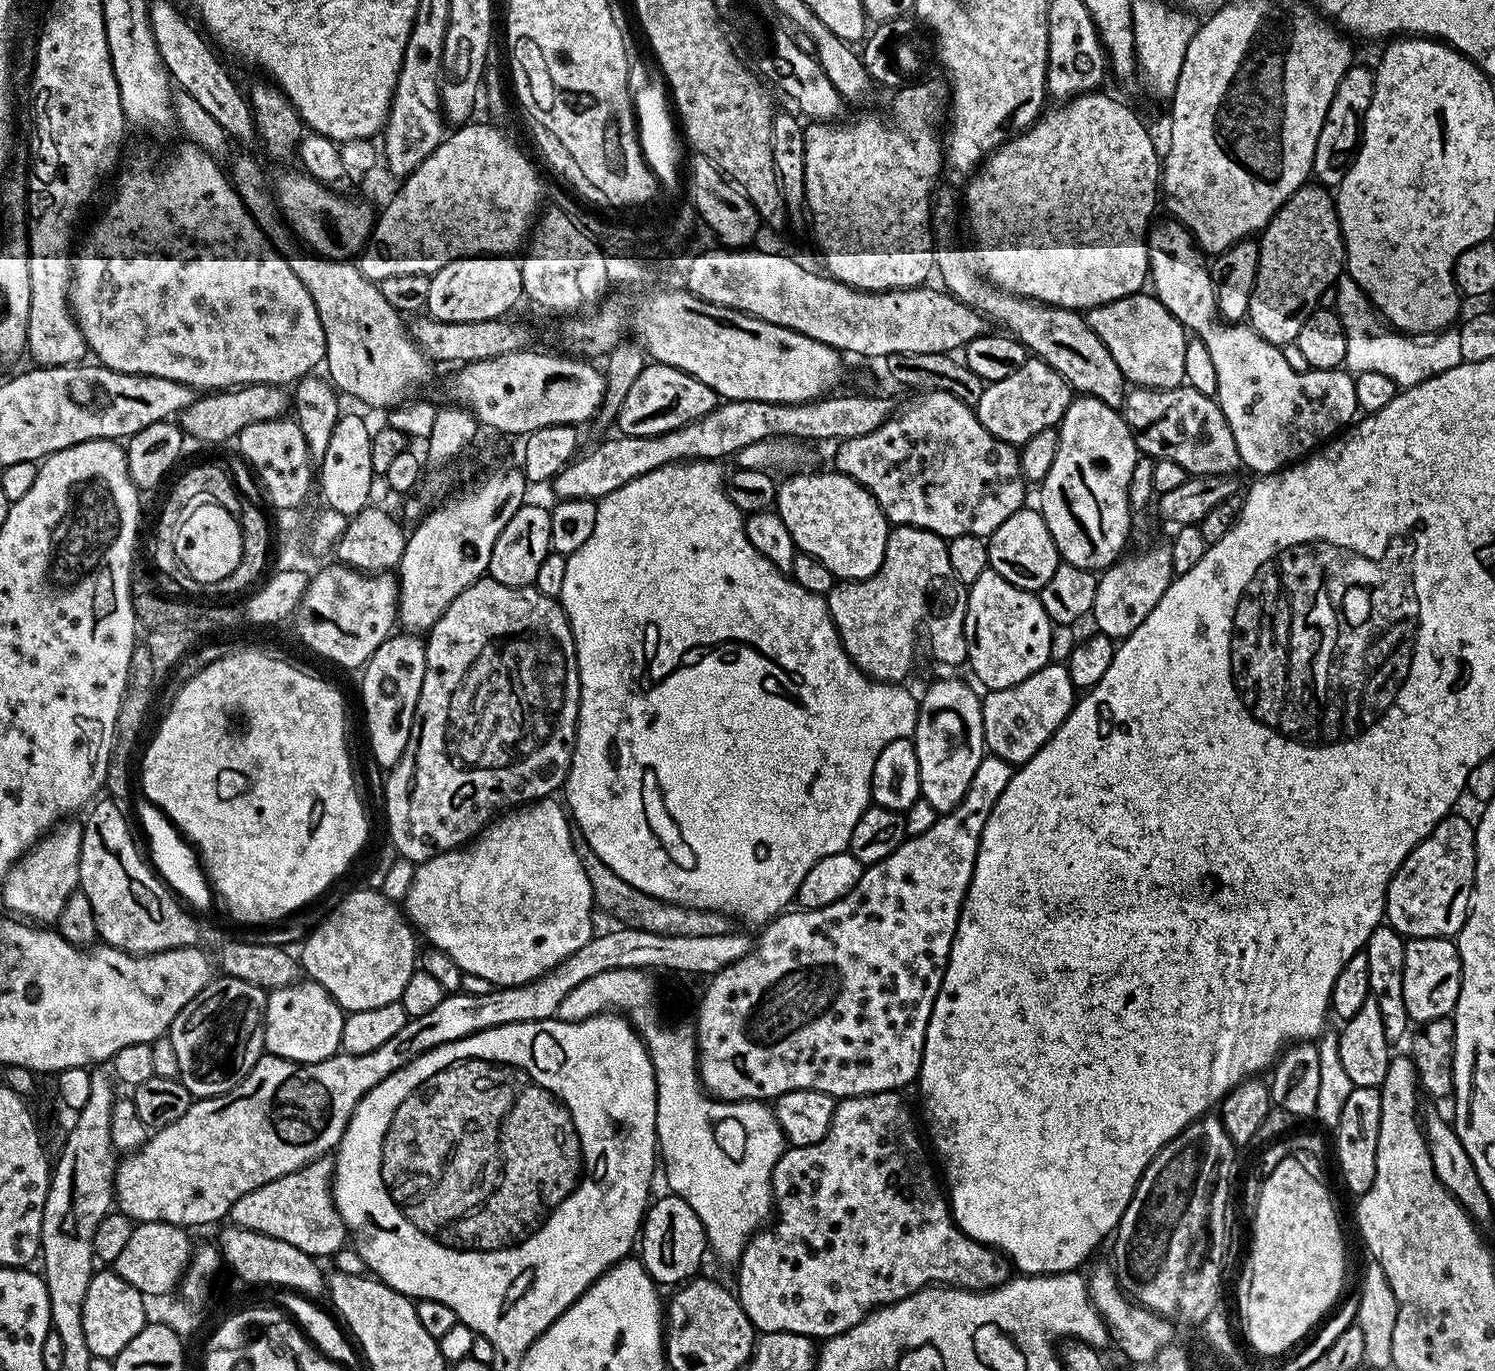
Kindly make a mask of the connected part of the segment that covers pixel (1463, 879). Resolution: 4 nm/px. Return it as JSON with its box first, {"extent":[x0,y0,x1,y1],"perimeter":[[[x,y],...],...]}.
{"extent":[1386,814,1476,938],"perimeter":[[[1449,814],[1434,826],[1434,830],[1402,862],[1388,884],[1386,920],[1405,938],[1443,936],[1452,938],[1459,933],[1472,903],[1472,885],[1476,883],[1476,829],[1464,816]]]}

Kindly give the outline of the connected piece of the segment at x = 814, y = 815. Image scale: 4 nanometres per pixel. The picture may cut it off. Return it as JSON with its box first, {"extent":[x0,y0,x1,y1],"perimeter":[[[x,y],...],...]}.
{"extent":[558,460,920,926],"perimeter":[[[715,460],[667,464],[658,470],[650,470],[650,474],[642,478],[634,478],[634,482],[626,482],[626,486],[614,490],[597,503],[598,522],[594,522],[594,534],[590,534],[590,538],[586,538],[586,542],[582,542],[582,546],[578,546],[578,550],[574,550],[567,557],[566,579],[562,582],[562,594],[558,599],[564,613],[568,615],[568,624],[572,627],[580,675],[580,709],[576,723],[576,745],[572,751],[568,779],[562,785],[562,793],[564,792],[563,799],[570,809],[571,819],[579,835],[580,832],[584,835],[583,843],[589,844],[594,854],[598,854],[598,858],[602,858],[602,862],[606,862],[606,866],[610,866],[610,870],[618,874],[618,878],[630,882],[630,886],[659,900],[668,900],[672,904],[684,904],[687,908],[715,908],[718,912],[735,914],[737,917],[740,915],[742,919],[749,920],[752,924],[763,926],[785,911],[791,905],[788,903],[796,900],[796,892],[802,886],[802,878],[806,878],[806,874],[810,874],[810,870],[814,870],[814,866],[822,862],[822,858],[848,851],[848,843],[854,834],[854,826],[858,826],[858,818],[862,818],[862,814],[870,807],[872,775],[874,762],[878,762],[878,754],[882,754],[882,750],[886,750],[890,742],[915,737],[920,710],[917,697],[915,695],[912,697],[904,689],[903,683],[872,680],[848,657],[832,621],[825,597],[810,594],[810,590],[803,588],[785,573],[779,572],[767,558],[758,554],[758,550],[752,545],[744,529],[745,513],[741,512],[724,492],[726,472],[720,468],[723,467]]]}

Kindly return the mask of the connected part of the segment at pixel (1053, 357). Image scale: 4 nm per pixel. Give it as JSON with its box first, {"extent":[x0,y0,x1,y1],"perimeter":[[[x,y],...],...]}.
{"extent":[935,248,1126,410],"perimeter":[[[936,248],[935,271],[940,272],[939,283],[954,298],[970,306],[993,325],[1005,324],[1007,331],[1015,336],[1033,357],[1045,360],[1052,369],[1082,396],[1093,396],[1098,402],[1120,410],[1124,407],[1126,381],[1118,362],[1110,355],[1110,350],[1090,330],[1087,319],[1079,311],[1070,308],[1055,308],[1049,304],[1039,304],[1036,300],[1026,300],[1003,290],[972,269],[968,256],[960,248]]]}

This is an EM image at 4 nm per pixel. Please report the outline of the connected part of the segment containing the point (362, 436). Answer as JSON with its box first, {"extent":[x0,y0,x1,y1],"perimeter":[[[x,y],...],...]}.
{"extent":[318,415,374,518],"perimeter":[[[341,415],[339,422],[334,426],[334,434],[330,434],[330,443],[326,446],[326,454],[318,462],[318,492],[324,495],[324,504],[329,509],[340,511],[347,518],[354,517],[369,507],[368,495],[372,492],[374,473],[370,466],[370,442],[373,429],[360,416]]]}

